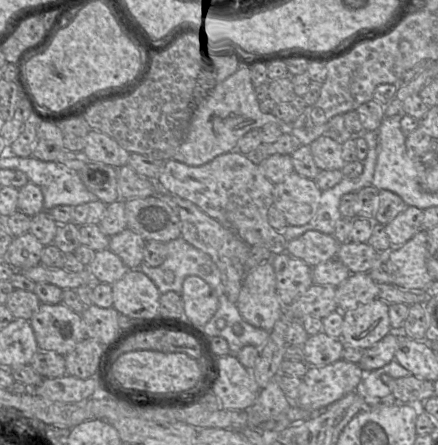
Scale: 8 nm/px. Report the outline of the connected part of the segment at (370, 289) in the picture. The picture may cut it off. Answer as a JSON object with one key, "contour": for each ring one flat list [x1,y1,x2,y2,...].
{"contour":[[369,273,351,274,336,288,338,310,346,312,359,305,378,299,377,283]]}

